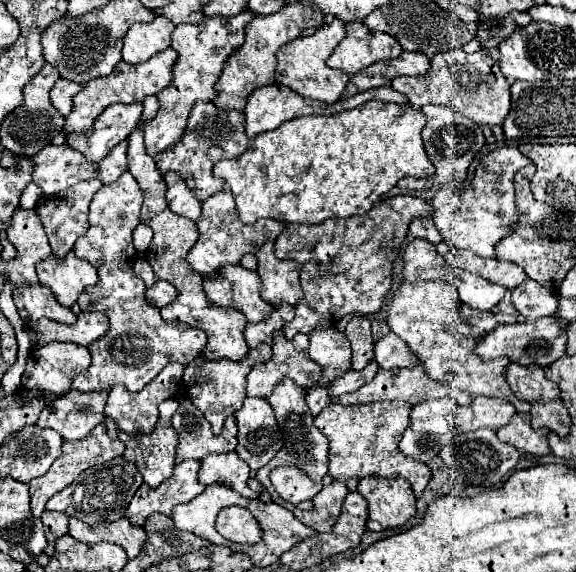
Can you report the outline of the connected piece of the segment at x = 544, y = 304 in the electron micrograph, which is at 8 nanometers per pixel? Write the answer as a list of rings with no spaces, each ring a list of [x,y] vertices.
[[[527,278],[523,284],[511,290],[511,300],[519,312],[519,320],[539,320],[543,316],[553,316],[557,312],[557,294],[535,280]]]

